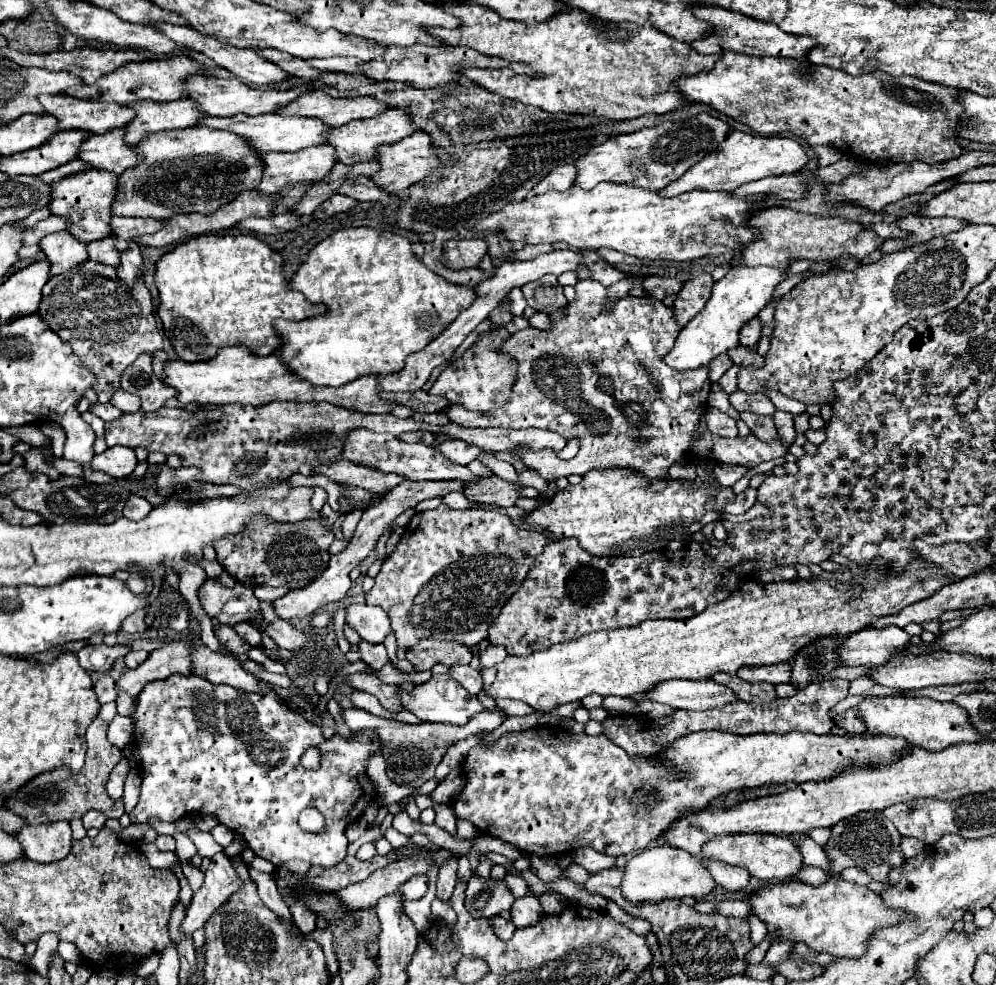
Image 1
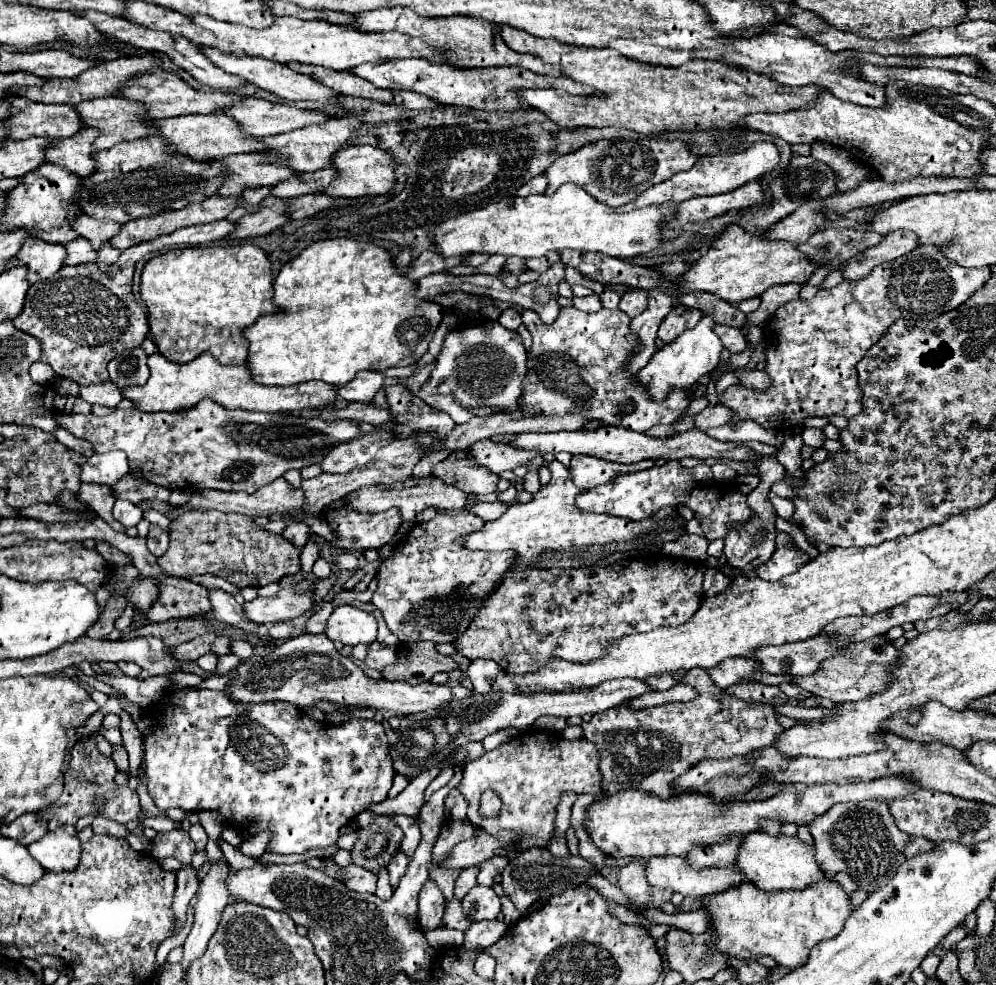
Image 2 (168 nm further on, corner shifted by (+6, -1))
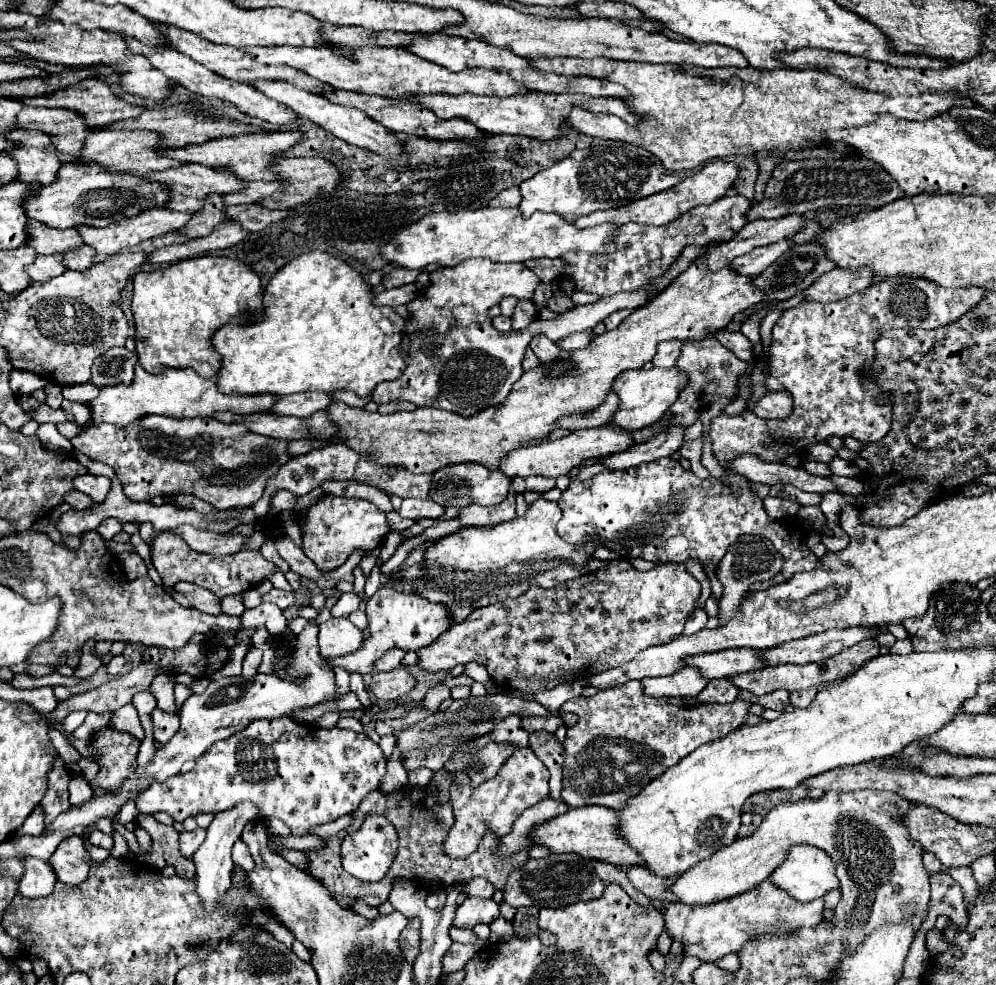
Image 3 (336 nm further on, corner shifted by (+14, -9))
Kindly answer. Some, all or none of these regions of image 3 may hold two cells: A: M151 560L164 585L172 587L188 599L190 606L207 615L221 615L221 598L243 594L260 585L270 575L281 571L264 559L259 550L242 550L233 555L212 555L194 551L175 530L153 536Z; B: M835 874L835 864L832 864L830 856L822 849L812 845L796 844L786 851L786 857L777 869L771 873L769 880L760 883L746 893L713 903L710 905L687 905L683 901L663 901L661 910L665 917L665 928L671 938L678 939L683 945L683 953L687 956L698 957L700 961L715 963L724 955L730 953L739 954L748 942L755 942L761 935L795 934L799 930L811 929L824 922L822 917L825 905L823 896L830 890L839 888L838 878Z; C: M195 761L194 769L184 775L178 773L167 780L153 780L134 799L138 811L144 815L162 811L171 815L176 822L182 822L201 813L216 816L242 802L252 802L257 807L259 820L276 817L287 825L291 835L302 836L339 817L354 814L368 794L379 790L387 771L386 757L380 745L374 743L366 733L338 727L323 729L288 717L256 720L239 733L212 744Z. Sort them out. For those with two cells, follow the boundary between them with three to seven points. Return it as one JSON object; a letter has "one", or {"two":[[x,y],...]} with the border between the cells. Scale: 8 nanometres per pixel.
{"A":{"two":[[173,588],[178,582],[187,581],[199,584],[221,597]]},"B":{"two":[[768,881],[802,903],[814,898],[822,898]]},"C":"one"}

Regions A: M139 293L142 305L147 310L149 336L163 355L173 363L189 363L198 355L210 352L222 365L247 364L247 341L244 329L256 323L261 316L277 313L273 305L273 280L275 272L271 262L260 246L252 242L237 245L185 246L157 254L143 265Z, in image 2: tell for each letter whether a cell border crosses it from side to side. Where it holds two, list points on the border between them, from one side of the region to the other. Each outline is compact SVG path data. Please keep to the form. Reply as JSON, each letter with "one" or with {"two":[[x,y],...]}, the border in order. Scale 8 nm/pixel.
{"A":"one"}

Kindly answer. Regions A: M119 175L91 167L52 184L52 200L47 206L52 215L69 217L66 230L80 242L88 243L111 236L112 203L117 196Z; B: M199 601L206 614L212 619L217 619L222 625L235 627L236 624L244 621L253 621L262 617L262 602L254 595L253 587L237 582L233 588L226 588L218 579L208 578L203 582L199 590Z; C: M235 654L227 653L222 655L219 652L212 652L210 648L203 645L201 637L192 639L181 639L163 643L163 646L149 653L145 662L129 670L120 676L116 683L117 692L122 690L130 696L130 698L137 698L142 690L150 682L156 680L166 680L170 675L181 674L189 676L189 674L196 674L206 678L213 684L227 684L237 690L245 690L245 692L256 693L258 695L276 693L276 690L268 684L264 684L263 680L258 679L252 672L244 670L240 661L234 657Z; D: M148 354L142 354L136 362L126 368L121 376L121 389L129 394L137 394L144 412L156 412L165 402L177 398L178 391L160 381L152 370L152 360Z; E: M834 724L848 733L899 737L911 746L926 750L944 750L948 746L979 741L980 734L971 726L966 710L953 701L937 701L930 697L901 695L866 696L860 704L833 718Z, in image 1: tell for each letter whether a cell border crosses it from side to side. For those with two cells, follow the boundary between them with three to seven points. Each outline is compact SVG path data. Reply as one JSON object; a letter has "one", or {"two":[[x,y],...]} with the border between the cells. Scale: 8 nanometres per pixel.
{"A":"one","B":"one","C":{"two":[[202,645],[197,644],[191,650],[192,672]]},"D":"one","E":{"two":[[852,708],[863,722],[867,732]]}}

